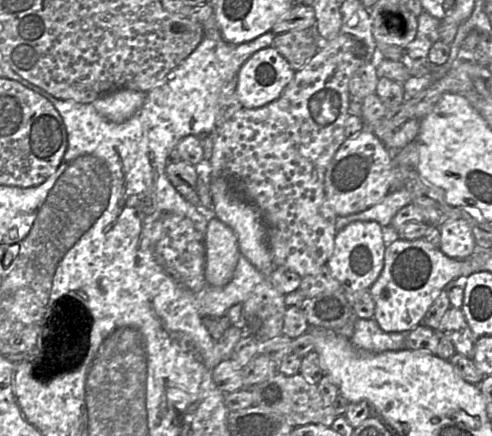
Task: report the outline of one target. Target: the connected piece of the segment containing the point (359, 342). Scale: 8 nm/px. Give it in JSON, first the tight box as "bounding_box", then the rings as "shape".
{"bounding_box":[350,318,406,352],"shape":[[[356,318],[350,341],[354,347],[367,352],[397,351],[405,348],[406,334],[384,332],[373,318]]]}

